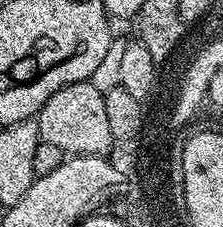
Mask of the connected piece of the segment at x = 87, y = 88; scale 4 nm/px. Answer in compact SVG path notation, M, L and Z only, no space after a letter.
M91 80L70 83L54 91L54 95L50 95L50 99L46 99L46 103L40 108L38 120L41 141L54 143L54 147L58 147L66 155L95 157L107 154L107 149L114 145L110 123L106 120L104 94L92 85Z

